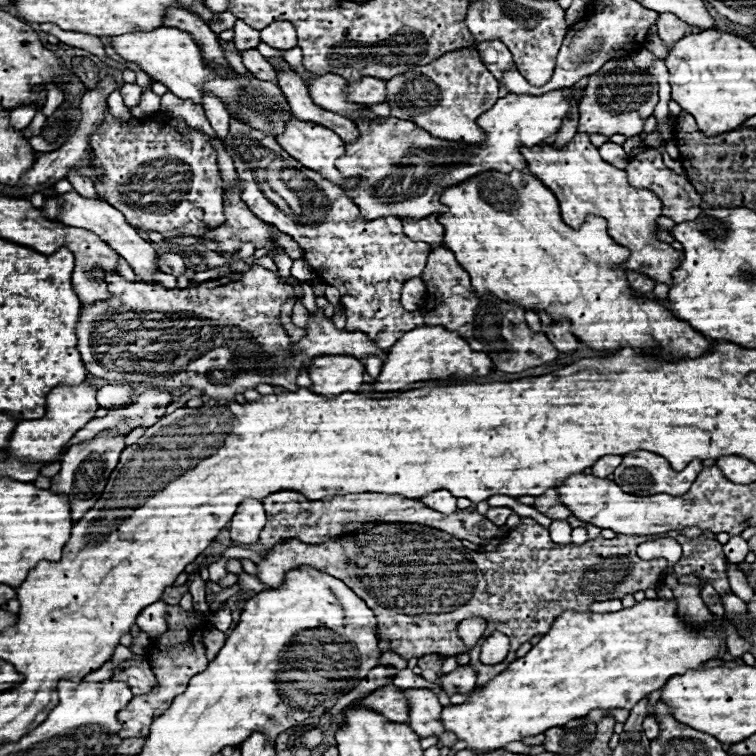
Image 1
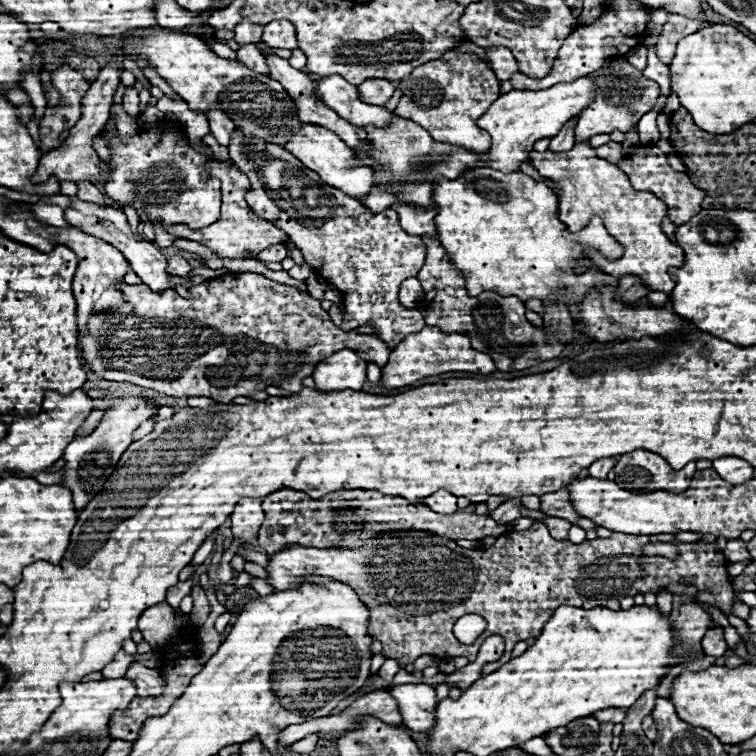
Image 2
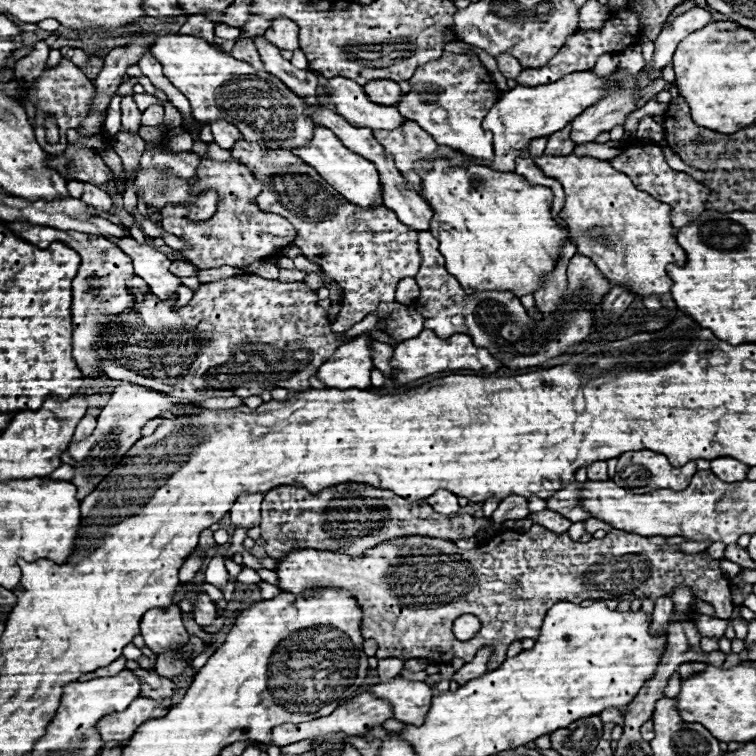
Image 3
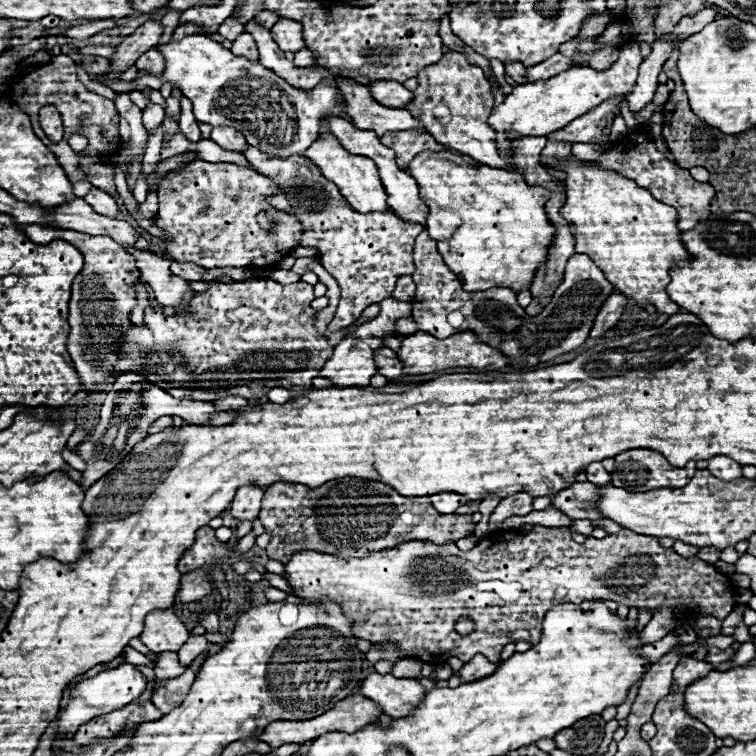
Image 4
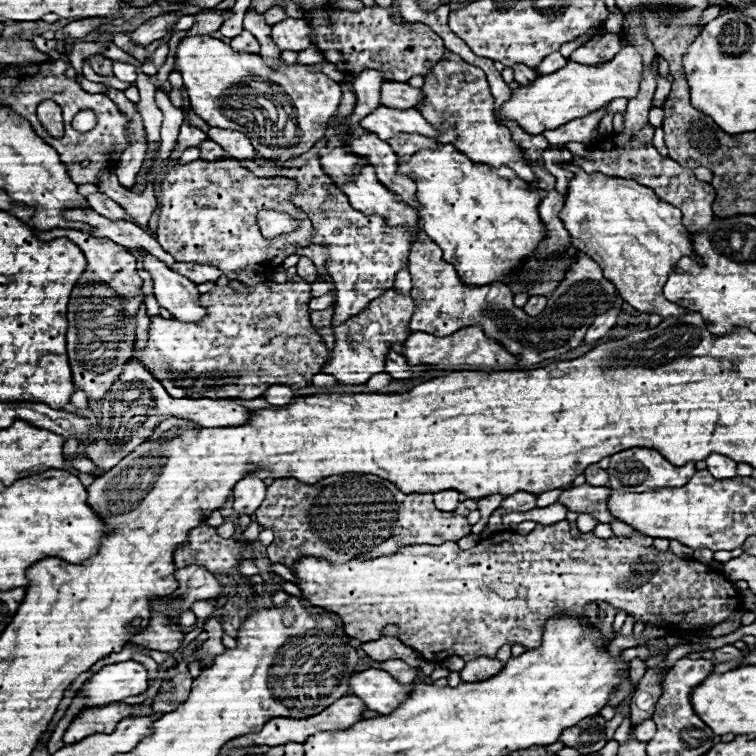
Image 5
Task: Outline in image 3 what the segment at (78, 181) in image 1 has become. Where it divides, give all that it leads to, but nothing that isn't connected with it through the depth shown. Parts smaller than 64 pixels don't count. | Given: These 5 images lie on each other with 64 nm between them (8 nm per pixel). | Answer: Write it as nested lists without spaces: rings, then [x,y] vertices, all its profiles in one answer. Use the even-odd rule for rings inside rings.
[[[84,184],[84,192],[82,192],[80,200],[84,200],[88,206],[104,210],[104,212],[112,210],[112,198],[94,184]]]

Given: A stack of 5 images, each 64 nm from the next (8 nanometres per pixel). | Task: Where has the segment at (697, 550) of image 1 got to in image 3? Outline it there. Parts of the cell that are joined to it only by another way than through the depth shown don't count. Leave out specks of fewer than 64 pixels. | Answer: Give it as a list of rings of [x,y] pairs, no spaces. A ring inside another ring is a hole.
[[[534,524],[528,532],[502,532],[498,536],[494,536],[488,544],[484,544],[484,548],[474,548],[474,550],[460,550],[454,542],[450,540],[436,540],[436,538],[426,538],[426,536],[402,536],[396,540],[386,540],[374,548],[368,548],[362,556],[348,556],[348,554],[340,554],[340,552],[332,552],[332,550],[314,550],[314,548],[296,548],[292,552],[288,552],[284,558],[278,560],[276,564],[276,576],[278,576],[278,588],[284,592],[294,592],[294,594],[302,594],[306,590],[318,590],[318,588],[326,588],[326,586],[334,586],[334,588],[346,588],[352,592],[352,596],[356,598],[356,602],[360,604],[364,618],[362,618],[362,636],[364,638],[372,638],[378,642],[378,658],[400,658],[404,660],[412,660],[412,658],[426,658],[432,662],[450,662],[452,658],[464,658],[466,662],[470,662],[474,658],[474,654],[486,646],[486,644],[494,644],[494,654],[492,660],[488,662],[488,670],[498,668],[504,660],[506,660],[506,650],[512,642],[516,640],[524,640],[524,638],[534,638],[540,636],[540,628],[542,628],[542,620],[548,612],[548,608],[552,608],[552,604],[558,604],[560,600],[568,600],[574,604],[580,604],[582,600],[634,600],[634,598],[660,598],[660,596],[670,596],[672,588],[686,584],[692,588],[694,596],[712,604],[716,608],[716,616],[722,620],[728,620],[732,616],[734,604],[732,604],[732,592],[730,592],[730,580],[726,580],[726,574],[720,568],[720,560],[710,558],[706,552],[698,552],[698,554],[684,554],[678,550],[678,546],[668,546],[664,536],[632,536],[628,532],[608,532],[606,538],[592,538],[590,542],[574,542],[568,540],[568,534],[556,536],[554,532],[546,530],[540,524]],[[462,614],[474,614],[480,618],[482,628],[480,632],[468,640],[468,642],[460,642],[456,640],[456,636],[452,634],[452,622],[462,616]]]

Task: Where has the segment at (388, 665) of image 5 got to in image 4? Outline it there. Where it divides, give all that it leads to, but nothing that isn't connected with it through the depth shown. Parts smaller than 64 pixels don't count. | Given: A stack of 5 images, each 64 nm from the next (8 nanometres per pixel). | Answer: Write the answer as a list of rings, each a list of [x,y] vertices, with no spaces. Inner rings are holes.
[[[402,658],[396,662],[392,674],[400,676],[400,678],[418,678],[422,670],[422,662],[416,658]]]

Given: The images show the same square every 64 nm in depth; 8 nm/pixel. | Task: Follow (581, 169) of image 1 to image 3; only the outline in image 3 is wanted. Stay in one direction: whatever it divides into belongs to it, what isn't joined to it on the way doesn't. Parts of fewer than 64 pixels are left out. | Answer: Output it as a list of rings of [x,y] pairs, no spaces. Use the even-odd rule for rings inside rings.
[[[542,154],[542,156],[534,156],[534,162],[546,176],[556,178],[564,186],[566,200],[564,200],[564,208],[558,216],[568,224],[568,230],[570,230],[570,234],[572,234],[572,238],[578,246],[578,252],[588,256],[608,280],[628,286],[632,292],[636,292],[642,298],[650,296],[650,294],[658,294],[658,296],[662,296],[662,302],[670,302],[672,300],[670,298],[672,282],[668,280],[666,266],[668,264],[682,266],[686,262],[686,254],[676,244],[676,238],[672,234],[672,224],[670,224],[670,210],[672,208],[668,204],[662,204],[662,202],[654,200],[648,192],[636,190],[628,176],[616,172],[604,160],[596,160],[596,158],[590,158],[590,156],[576,156],[576,154],[568,154],[568,156]],[[594,226],[600,226],[604,230],[604,234],[610,242],[608,248],[600,246],[596,240],[588,240],[588,236],[580,236],[580,232],[586,232]]]

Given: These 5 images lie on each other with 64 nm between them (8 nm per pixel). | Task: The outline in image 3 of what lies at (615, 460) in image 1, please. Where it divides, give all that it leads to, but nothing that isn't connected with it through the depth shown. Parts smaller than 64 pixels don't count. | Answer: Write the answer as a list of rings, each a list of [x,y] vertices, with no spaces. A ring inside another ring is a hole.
[[[600,460],[588,466],[588,480],[608,480],[608,462]]]

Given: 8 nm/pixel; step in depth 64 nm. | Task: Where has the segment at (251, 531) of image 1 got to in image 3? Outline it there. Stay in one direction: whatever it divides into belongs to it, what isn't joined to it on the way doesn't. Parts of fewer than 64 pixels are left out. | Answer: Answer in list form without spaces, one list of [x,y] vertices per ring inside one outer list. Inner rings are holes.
[[[242,494],[232,510],[230,510],[230,518],[232,518],[232,524],[236,528],[254,528],[260,524],[260,502],[262,502],[262,494]]]

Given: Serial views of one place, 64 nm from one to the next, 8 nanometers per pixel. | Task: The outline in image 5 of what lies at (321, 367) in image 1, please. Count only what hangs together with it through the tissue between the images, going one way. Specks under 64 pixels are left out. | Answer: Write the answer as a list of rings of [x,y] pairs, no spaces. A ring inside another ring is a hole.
[[[388,290],[384,296],[372,300],[364,312],[352,316],[344,324],[332,328],[336,334],[336,344],[330,362],[322,368],[322,374],[332,374],[338,384],[360,386],[370,380],[372,374],[384,370],[384,356],[394,342],[404,342],[410,334],[406,328],[414,312],[414,300],[410,296]]]

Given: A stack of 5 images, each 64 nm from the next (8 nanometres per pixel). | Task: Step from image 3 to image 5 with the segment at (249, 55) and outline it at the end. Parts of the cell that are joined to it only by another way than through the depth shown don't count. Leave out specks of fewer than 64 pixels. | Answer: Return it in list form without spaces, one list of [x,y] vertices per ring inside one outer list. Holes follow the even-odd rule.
[[[244,30],[240,36],[232,38],[230,46],[236,48],[236,52],[260,52],[260,44],[248,30]]]

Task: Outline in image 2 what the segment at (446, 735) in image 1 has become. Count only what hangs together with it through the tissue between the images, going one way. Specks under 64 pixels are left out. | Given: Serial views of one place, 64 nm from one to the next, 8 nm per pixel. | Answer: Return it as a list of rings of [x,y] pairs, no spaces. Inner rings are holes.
[[[428,684],[390,686],[390,694],[400,704],[402,718],[412,732],[428,732],[432,728],[432,712],[436,712],[436,692]]]

